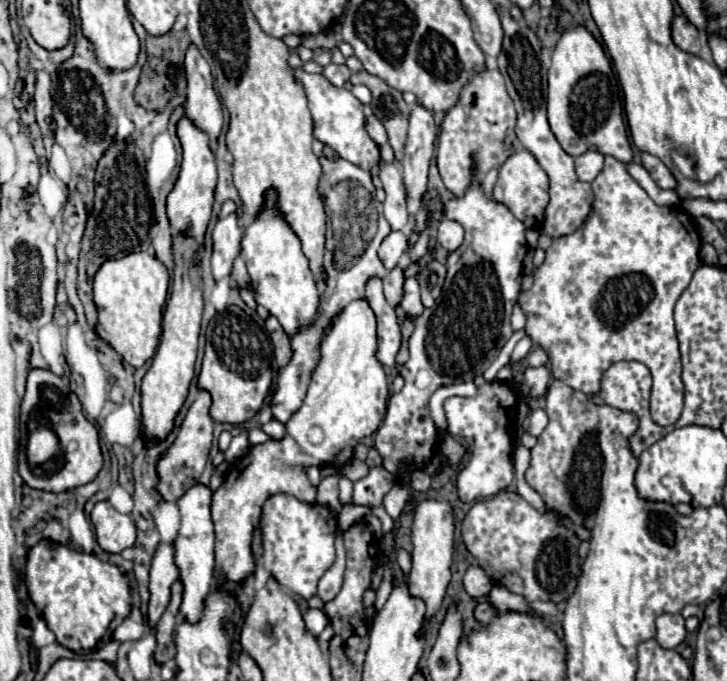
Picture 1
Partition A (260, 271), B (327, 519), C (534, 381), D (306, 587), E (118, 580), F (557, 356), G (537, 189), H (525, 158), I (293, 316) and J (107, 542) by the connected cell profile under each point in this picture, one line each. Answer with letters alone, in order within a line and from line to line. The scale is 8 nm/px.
A I
B D
C
E
F
G H
J

